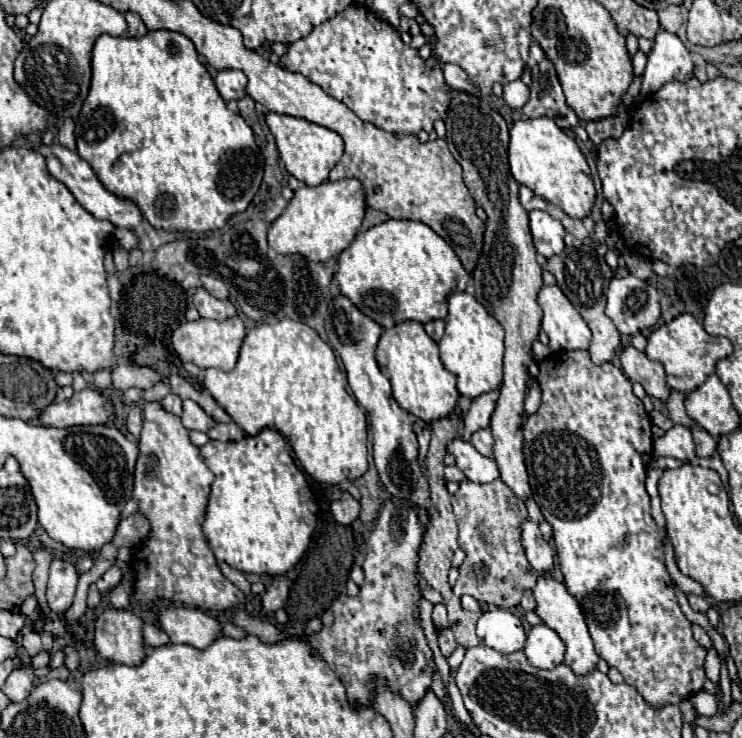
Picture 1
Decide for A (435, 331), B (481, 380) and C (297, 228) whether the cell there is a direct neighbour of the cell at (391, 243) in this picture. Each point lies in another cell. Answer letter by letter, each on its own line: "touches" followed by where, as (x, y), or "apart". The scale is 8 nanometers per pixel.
A: touches (433, 319)
B: touches (448, 298)
C: touches (348, 246)

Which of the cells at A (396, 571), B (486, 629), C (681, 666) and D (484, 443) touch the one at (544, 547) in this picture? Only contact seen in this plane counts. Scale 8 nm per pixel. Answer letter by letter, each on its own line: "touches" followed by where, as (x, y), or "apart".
A: apart
B: apart
C: touches (553, 549)
D: apart

